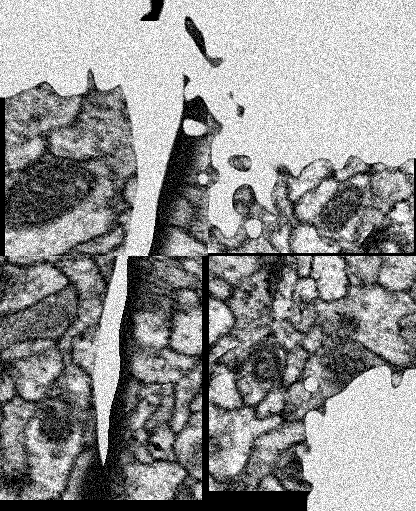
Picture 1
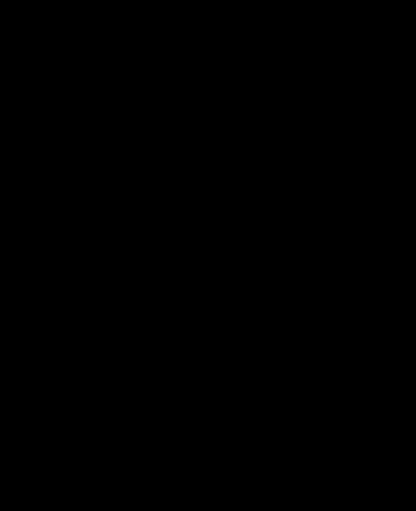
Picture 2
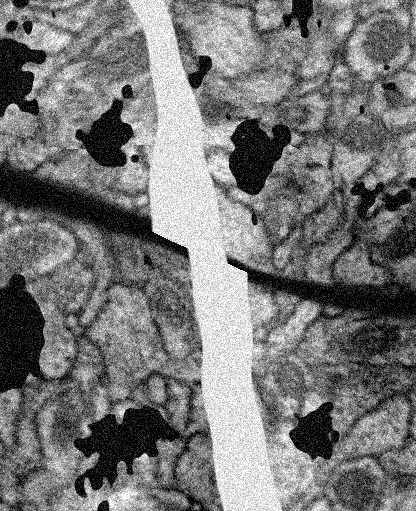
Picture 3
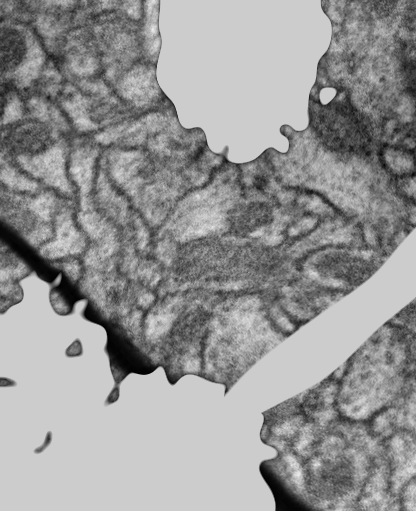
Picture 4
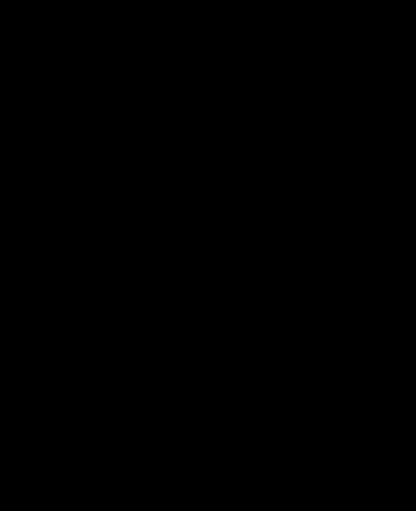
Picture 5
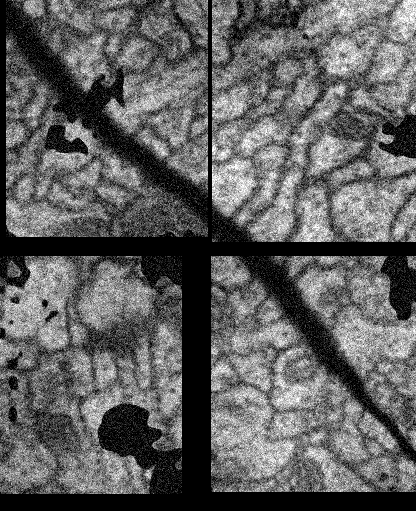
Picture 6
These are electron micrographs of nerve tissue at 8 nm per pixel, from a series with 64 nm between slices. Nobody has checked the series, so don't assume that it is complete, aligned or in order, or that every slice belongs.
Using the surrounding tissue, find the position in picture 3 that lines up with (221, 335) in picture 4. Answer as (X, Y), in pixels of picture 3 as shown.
(141, 326)

